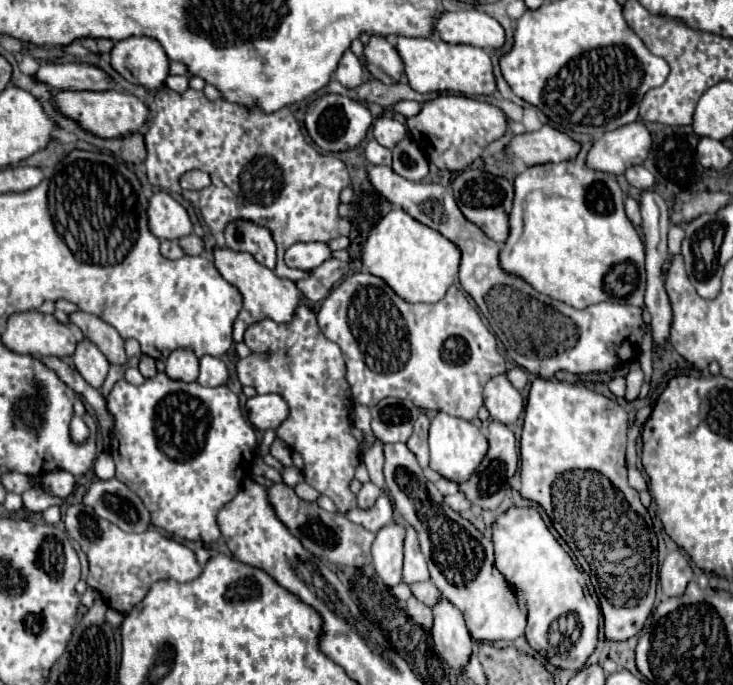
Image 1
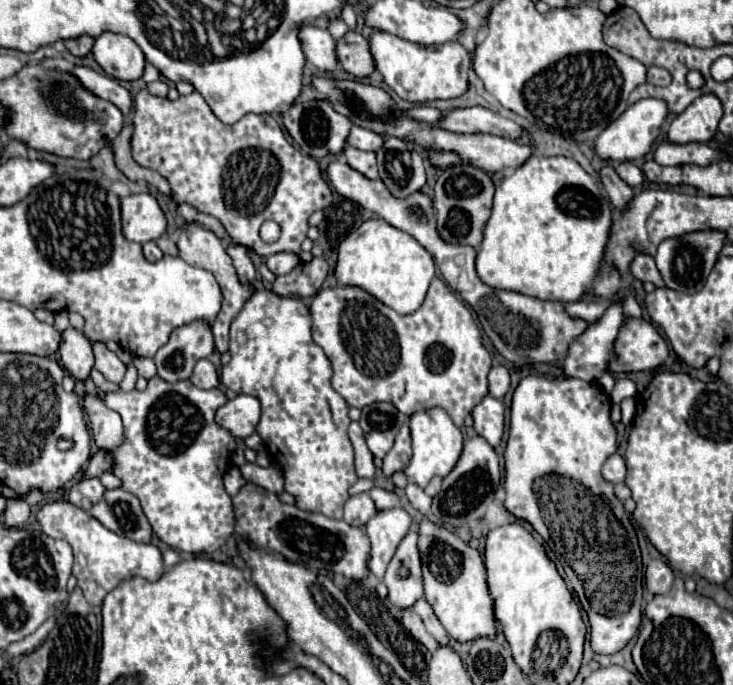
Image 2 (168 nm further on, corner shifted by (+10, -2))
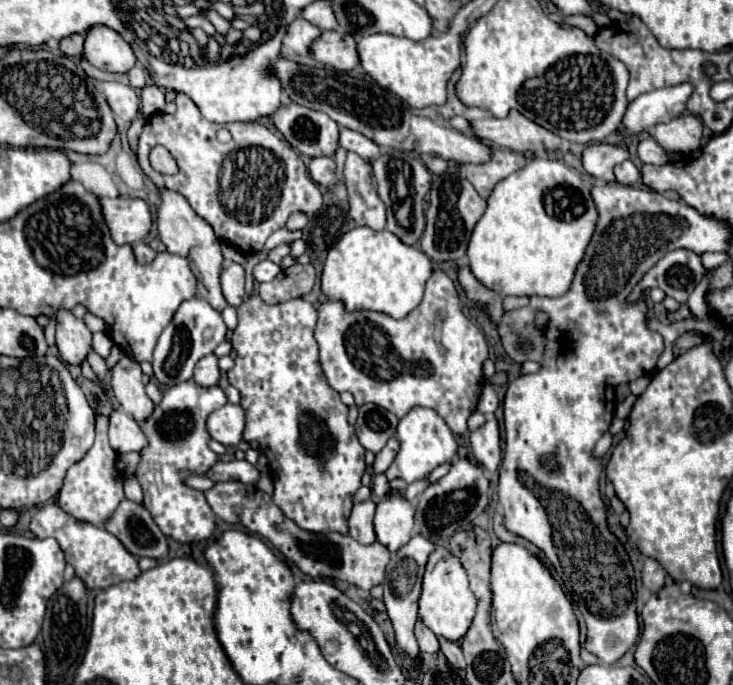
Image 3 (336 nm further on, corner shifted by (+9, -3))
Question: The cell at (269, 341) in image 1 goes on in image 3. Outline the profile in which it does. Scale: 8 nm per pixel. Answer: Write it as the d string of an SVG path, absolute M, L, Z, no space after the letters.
M251 295L247 301L243 301L237 307L237 317L239 317L239 323L237 323L237 327L233 331L233 337L231 337L231 343L233 343L233 349L235 349L237 357L235 357L235 367L231 371L227 371L227 379L233 387L239 389L241 407L247 413L247 425L245 425L243 439L245 441L257 441L261 453L269 459L271 479L273 479L273 485L275 485L273 503L277 507L281 507L281 511L289 519L293 519L297 525L301 525L301 529L309 529L309 531L315 531L315 533L329 533L329 529L339 531L339 533L347 533L347 517L349 517L349 509L353 507L353 493L361 487L361 475L365 471L365 449L359 443L359 439L355 435L355 429L347 423L347 407L343 405L339 393L329 387L329 383L325 381L325 375L321 371L319 345L313 337L313 329L315 329L315 323L317 323L317 309L311 303L307 303L305 299L289 299L285 303L267 305L265 301L261 301L259 295Z

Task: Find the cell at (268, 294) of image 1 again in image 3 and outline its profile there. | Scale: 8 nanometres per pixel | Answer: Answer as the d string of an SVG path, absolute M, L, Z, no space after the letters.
M165 189L165 191L161 191L161 199L163 201L161 201L161 207L159 207L159 213L157 213L157 225L159 225L161 241L167 245L169 253L189 257L197 277L203 283L199 297L205 299L213 309L223 311L227 307L227 301L225 301L223 291L221 291L221 281L219 281L223 253L221 253L221 243L219 243L217 235L215 235L213 227L205 219L201 219L191 209L191 205L185 201L185 197L181 197L179 193L173 193L173 191Z

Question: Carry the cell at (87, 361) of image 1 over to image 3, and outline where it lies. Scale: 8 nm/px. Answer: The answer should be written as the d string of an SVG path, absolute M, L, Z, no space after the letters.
M65 309L57 313L57 349L59 357L69 365L81 365L91 351L91 331Z

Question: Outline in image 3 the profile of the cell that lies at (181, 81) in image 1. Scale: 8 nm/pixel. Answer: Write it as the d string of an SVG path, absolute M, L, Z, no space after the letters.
M145 85L141 89L141 113L145 117L153 117L165 111L165 93L157 85Z

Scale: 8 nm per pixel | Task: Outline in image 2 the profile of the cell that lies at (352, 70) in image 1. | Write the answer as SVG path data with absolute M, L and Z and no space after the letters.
M304 26L300 28L300 44L304 48L306 62L314 64L320 70L338 68L336 44L328 30L318 26Z

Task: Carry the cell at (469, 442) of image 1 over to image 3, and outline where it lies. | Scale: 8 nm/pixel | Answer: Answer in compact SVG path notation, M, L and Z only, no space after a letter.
M427 407L411 409L397 427L397 437L401 441L401 449L393 461L393 465L385 471L389 479L403 479L407 483L415 483L425 479L435 467L443 463L451 463L457 457L457 441L447 423L439 417L437 411Z

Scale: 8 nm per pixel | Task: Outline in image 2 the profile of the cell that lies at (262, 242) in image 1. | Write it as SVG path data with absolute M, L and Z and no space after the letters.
M230 246L228 250L228 256L232 258L232 264L234 264L234 270L236 270L236 274L238 274L238 280L240 280L240 284L250 284L250 282L254 282L254 262L250 260L250 256L246 254L248 252L248 248L246 246Z

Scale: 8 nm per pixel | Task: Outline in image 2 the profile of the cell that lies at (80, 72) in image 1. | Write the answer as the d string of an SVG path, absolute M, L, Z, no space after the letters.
M76 66L72 70L72 74L82 82L82 86L86 90L90 90L92 94L96 94L102 100L112 102L116 108L120 108L120 112L124 116L130 112L132 96L118 80L114 80L114 78L110 78L106 74L100 74L100 72L92 70L92 68L86 68L86 66Z

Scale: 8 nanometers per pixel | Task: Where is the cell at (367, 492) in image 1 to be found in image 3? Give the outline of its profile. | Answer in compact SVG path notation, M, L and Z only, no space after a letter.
M367 499L367 501L355 503L349 515L349 535L363 545L375 541L375 533L373 533L375 507L377 503L373 499Z

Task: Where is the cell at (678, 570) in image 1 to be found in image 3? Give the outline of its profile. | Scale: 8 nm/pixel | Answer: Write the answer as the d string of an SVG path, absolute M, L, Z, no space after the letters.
M647 559L641 577L643 587L647 587L651 593L657 593L665 585L665 579L667 579L667 571L663 569L663 565L655 559Z

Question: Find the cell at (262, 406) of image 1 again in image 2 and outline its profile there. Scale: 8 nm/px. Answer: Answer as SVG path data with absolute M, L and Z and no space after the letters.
M240 394L228 400L216 412L216 424L224 428L232 438L246 438L256 430L260 420L260 402L254 396Z

